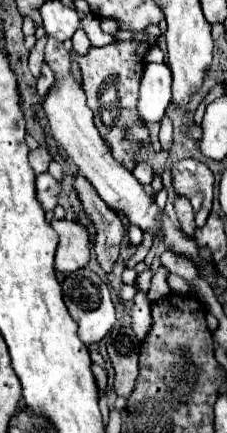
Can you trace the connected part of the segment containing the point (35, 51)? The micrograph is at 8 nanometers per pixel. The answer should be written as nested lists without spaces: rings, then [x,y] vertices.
[[[47,36],[44,39],[38,39],[36,45],[30,51],[30,71],[34,77],[40,77],[42,73],[42,65],[44,65],[44,43],[47,41]]]

